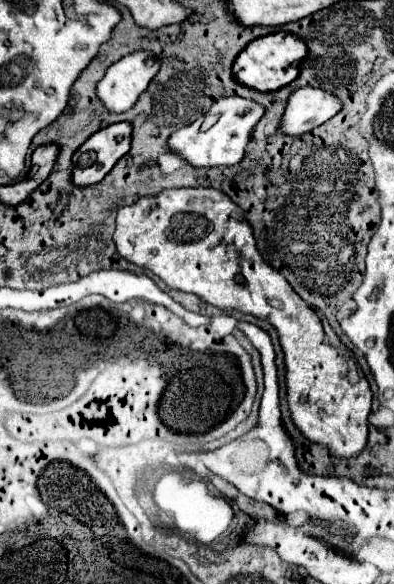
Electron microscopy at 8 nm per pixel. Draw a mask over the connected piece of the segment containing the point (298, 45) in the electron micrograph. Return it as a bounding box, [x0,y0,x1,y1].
[233,33,307,93]

